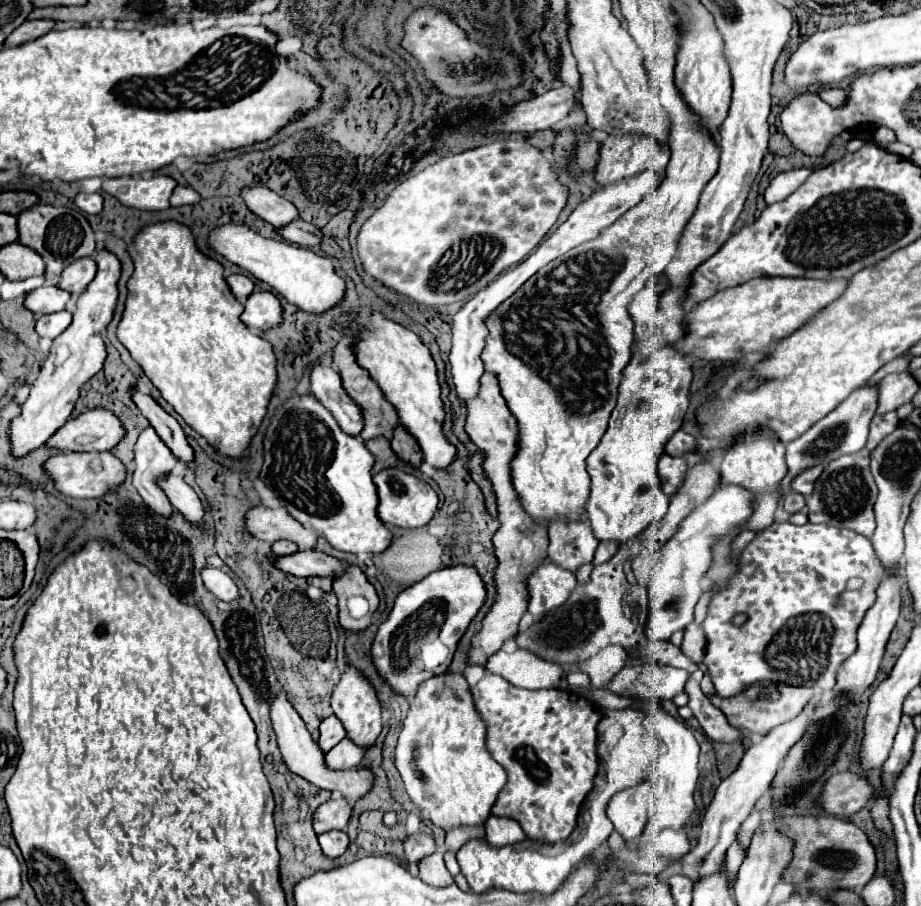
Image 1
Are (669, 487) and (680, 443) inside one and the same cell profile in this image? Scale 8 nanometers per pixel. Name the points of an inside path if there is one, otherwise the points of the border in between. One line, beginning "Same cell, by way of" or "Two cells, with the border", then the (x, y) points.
Two cells, with the border (665, 452), (668, 455), (671, 455), (672, 457), (688, 457)

